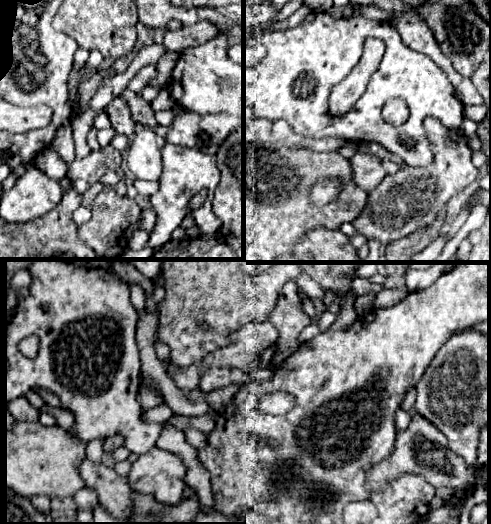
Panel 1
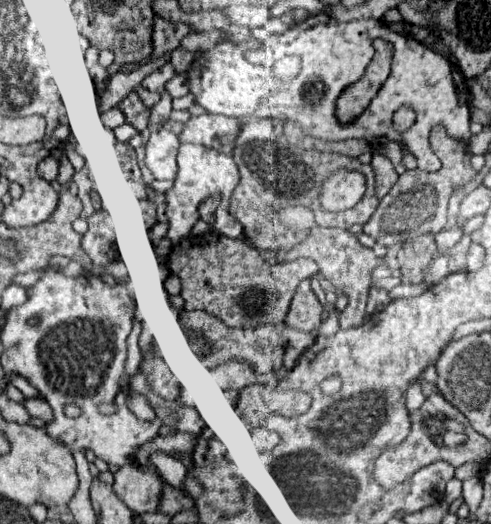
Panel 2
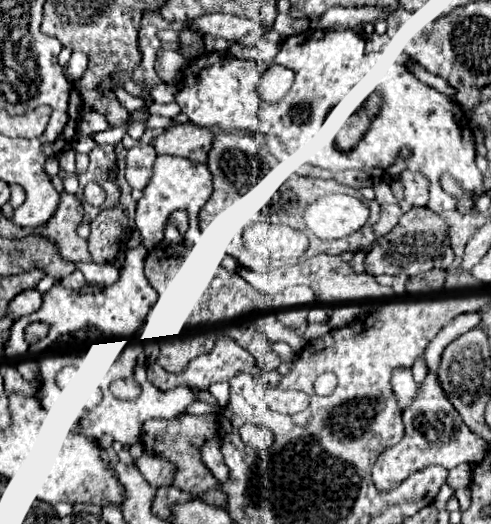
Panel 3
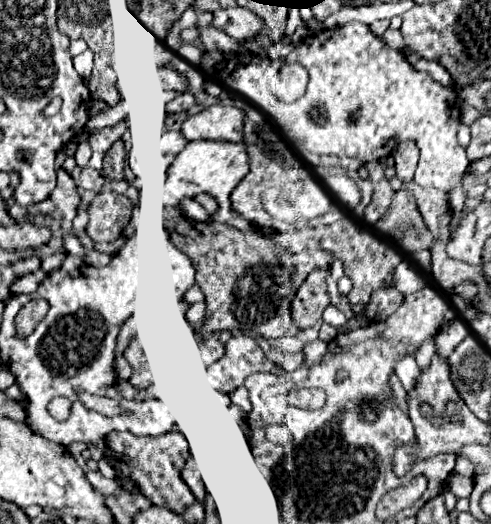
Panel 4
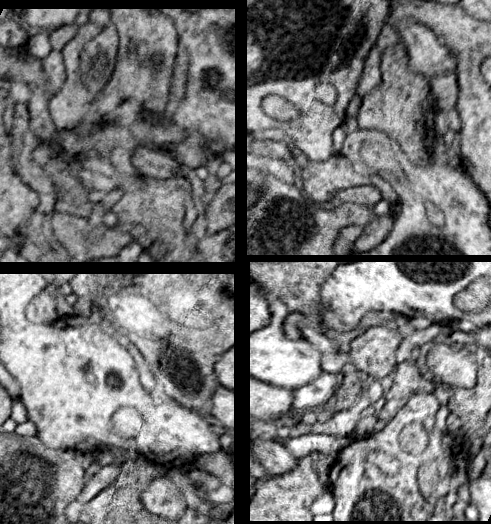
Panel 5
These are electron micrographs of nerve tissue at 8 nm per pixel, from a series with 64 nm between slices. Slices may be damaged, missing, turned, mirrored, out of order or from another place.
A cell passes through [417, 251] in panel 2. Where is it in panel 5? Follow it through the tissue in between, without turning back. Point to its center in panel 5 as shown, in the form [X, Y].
[71, 197]

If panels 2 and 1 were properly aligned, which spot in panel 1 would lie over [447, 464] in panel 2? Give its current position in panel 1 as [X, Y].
[426, 483]

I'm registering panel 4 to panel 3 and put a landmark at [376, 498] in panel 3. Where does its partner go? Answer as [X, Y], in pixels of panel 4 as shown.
[389, 488]

